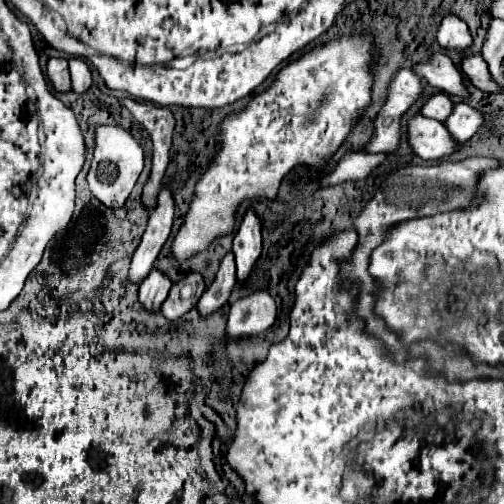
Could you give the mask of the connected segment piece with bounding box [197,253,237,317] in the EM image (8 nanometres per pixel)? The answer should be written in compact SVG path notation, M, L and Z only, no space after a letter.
M227 253L223 263L221 263L221 269L219 269L215 281L213 281L213 285L207 287L207 291L203 293L203 297L197 303L199 315L209 317L217 309L221 309L227 303L235 281L237 281L235 279L235 259L233 259L233 253Z

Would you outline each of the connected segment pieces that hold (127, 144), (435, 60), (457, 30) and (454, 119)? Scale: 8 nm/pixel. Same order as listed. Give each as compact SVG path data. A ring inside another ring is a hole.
M117 125L97 127L95 131L95 159L91 163L91 175L87 175L89 189L105 207L117 209L129 197L139 173L143 171L143 149L129 131Z
M435 53L431 59L419 63L413 67L413 71L431 83L433 87L441 89L447 95L457 95L457 97L469 97L469 91L463 83L463 75L459 73L457 65L443 53Z
M447 15L443 19L443 23L439 25L437 31L437 43L443 49L457 49L457 51L465 51L467 47L471 47L473 37L469 33L469 27L465 25L465 21L461 21L455 15Z
M457 103L451 117L445 121L445 127L457 141L469 141L475 133L479 133L483 125L483 113L473 109L467 103Z

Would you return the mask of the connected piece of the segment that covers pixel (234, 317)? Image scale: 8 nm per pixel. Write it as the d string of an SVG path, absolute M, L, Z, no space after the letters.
M255 291L231 305L227 337L241 339L267 331L277 319L275 301L265 291Z

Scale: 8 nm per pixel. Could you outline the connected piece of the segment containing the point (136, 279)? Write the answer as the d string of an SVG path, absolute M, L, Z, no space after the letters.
M163 187L159 193L159 199L157 199L157 207L149 215L145 235L143 235L137 251L133 253L131 269L127 275L127 279L131 283L139 285L151 273L153 263L171 233L171 225L173 225L173 197L171 197L171 189Z

